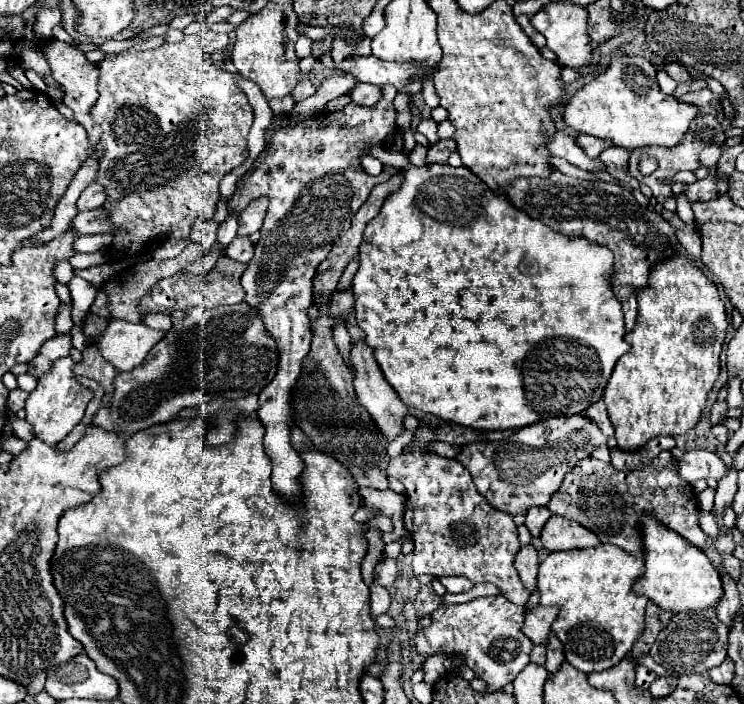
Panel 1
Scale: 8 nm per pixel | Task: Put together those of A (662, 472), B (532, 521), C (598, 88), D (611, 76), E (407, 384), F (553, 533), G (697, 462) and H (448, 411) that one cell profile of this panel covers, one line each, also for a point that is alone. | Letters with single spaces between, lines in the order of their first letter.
A
B
C D
E H
F
G

